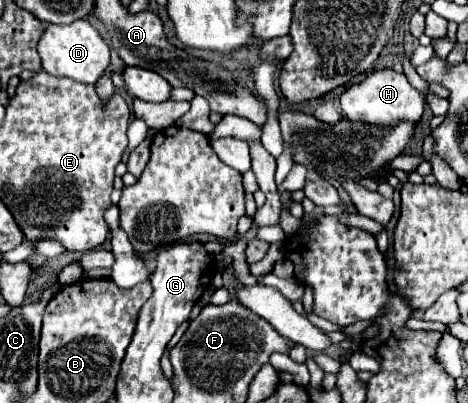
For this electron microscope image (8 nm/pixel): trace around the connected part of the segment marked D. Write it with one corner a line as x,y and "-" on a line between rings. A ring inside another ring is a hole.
76,19
68,25
46,23
46,29
38,41
38,53
42,57
42,69
56,77
70,77
80,83
94,83
110,63
110,47
100,33
86,21

